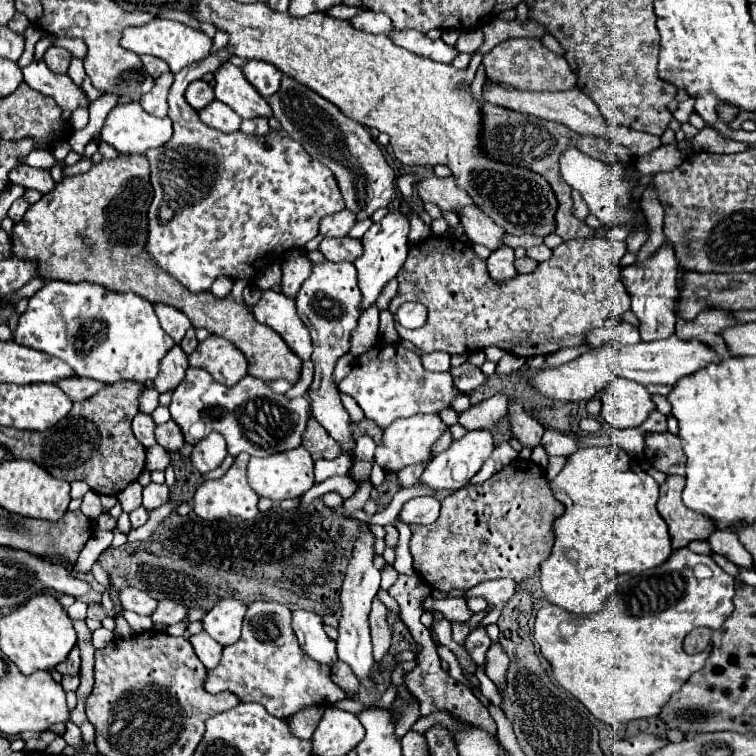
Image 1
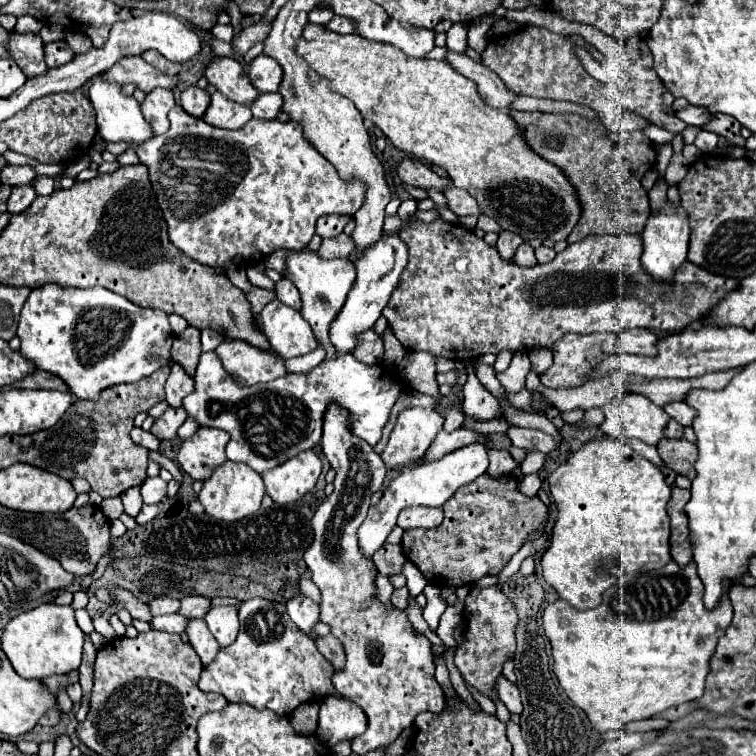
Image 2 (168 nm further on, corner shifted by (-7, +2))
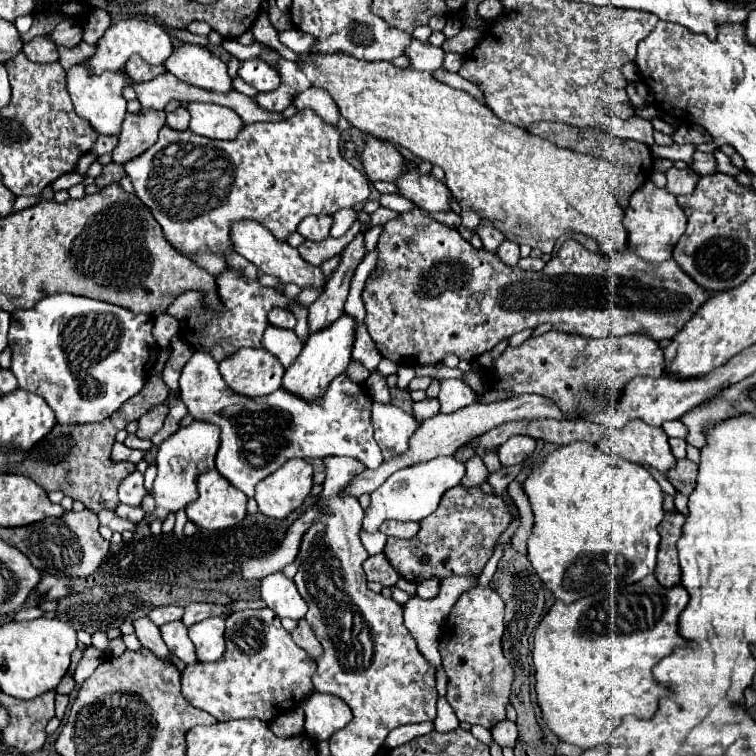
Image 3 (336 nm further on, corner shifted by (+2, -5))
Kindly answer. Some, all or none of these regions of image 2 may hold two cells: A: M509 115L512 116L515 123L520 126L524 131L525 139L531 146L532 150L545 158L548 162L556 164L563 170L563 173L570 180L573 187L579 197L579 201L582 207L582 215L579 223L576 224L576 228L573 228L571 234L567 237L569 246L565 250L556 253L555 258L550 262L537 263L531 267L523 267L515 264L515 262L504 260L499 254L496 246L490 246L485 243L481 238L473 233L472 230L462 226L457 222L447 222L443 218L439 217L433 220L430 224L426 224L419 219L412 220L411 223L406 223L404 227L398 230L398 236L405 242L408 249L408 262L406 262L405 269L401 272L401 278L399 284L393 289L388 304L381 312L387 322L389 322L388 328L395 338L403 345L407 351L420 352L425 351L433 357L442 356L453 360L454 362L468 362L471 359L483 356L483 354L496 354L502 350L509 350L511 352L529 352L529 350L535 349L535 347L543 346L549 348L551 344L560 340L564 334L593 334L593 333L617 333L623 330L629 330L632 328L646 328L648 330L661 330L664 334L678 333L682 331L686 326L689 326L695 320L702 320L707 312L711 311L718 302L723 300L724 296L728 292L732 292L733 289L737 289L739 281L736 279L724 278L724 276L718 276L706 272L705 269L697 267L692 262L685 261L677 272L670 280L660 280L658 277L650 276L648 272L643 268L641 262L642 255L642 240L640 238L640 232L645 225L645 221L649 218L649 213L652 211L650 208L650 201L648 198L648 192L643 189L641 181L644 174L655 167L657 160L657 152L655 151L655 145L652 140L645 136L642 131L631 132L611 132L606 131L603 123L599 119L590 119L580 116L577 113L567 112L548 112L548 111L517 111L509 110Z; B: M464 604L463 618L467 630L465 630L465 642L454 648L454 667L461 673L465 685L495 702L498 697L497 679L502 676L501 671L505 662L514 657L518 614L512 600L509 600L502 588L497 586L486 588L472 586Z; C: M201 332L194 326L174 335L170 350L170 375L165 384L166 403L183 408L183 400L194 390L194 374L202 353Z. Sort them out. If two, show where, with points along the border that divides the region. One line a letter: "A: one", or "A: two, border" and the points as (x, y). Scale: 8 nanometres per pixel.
A: two, border (639, 235), (636, 233), (626, 235), (589, 234), (569, 245)
B: one
C: two, border (171, 363), (176, 363), (193, 377)

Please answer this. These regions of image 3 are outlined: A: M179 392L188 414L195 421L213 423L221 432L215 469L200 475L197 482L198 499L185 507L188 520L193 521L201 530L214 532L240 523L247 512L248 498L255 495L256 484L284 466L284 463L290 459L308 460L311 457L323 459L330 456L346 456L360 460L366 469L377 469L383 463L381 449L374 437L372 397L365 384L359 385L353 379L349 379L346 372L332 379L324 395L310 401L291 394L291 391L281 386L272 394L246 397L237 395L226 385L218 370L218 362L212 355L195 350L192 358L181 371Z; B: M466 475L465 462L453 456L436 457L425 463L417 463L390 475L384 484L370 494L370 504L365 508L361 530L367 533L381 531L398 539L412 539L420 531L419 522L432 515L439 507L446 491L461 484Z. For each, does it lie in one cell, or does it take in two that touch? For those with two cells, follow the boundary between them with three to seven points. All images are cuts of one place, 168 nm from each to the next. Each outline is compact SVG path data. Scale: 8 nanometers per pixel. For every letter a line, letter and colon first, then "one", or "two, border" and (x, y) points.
A: two, border (215, 467), (235, 487), (239, 488), (249, 497)
B: two, border (418, 522), (388, 519), (379, 527), (380, 530)

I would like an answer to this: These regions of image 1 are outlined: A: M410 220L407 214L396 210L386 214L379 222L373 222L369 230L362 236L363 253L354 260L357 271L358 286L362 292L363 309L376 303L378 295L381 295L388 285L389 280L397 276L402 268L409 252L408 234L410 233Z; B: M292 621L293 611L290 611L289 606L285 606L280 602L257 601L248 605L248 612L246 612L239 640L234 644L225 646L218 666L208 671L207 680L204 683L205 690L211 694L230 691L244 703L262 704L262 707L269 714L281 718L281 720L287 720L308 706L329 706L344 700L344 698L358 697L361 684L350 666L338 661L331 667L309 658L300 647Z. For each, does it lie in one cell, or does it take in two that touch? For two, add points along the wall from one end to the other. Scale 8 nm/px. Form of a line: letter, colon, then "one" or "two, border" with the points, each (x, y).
A: one
B: two, border (331, 667), (330, 677), (347, 697)

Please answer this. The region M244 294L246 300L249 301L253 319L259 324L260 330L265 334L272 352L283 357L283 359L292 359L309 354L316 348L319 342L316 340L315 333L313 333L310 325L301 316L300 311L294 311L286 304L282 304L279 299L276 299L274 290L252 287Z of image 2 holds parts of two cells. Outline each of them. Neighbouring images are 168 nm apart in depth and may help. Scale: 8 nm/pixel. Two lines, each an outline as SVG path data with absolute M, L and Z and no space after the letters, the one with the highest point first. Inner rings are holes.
M252 287L247 292L244 292L246 300L249 301L250 311L253 315L254 321L258 322L260 320L259 314L266 304L272 302L273 299L276 299L276 294L274 290L268 290L259 287Z
M279 299L266 304L258 318L257 324L269 341L272 352L283 359L309 354L319 343L300 311L294 311Z

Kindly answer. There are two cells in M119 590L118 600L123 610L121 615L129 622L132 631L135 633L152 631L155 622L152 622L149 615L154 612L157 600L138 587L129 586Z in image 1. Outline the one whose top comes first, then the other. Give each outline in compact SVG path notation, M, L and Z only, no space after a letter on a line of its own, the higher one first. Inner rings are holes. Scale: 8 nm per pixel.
M133 586L119 590L118 600L122 604L122 610L136 612L136 614L143 616L149 616L154 612L157 600L154 600L146 591L139 590L138 587Z
M123 610L121 615L124 616L125 620L129 622L132 627L132 631L135 633L145 632L147 630L152 631L155 626L155 622L152 622L149 616L143 616L140 614L136 614L136 612L132 612L129 610Z

